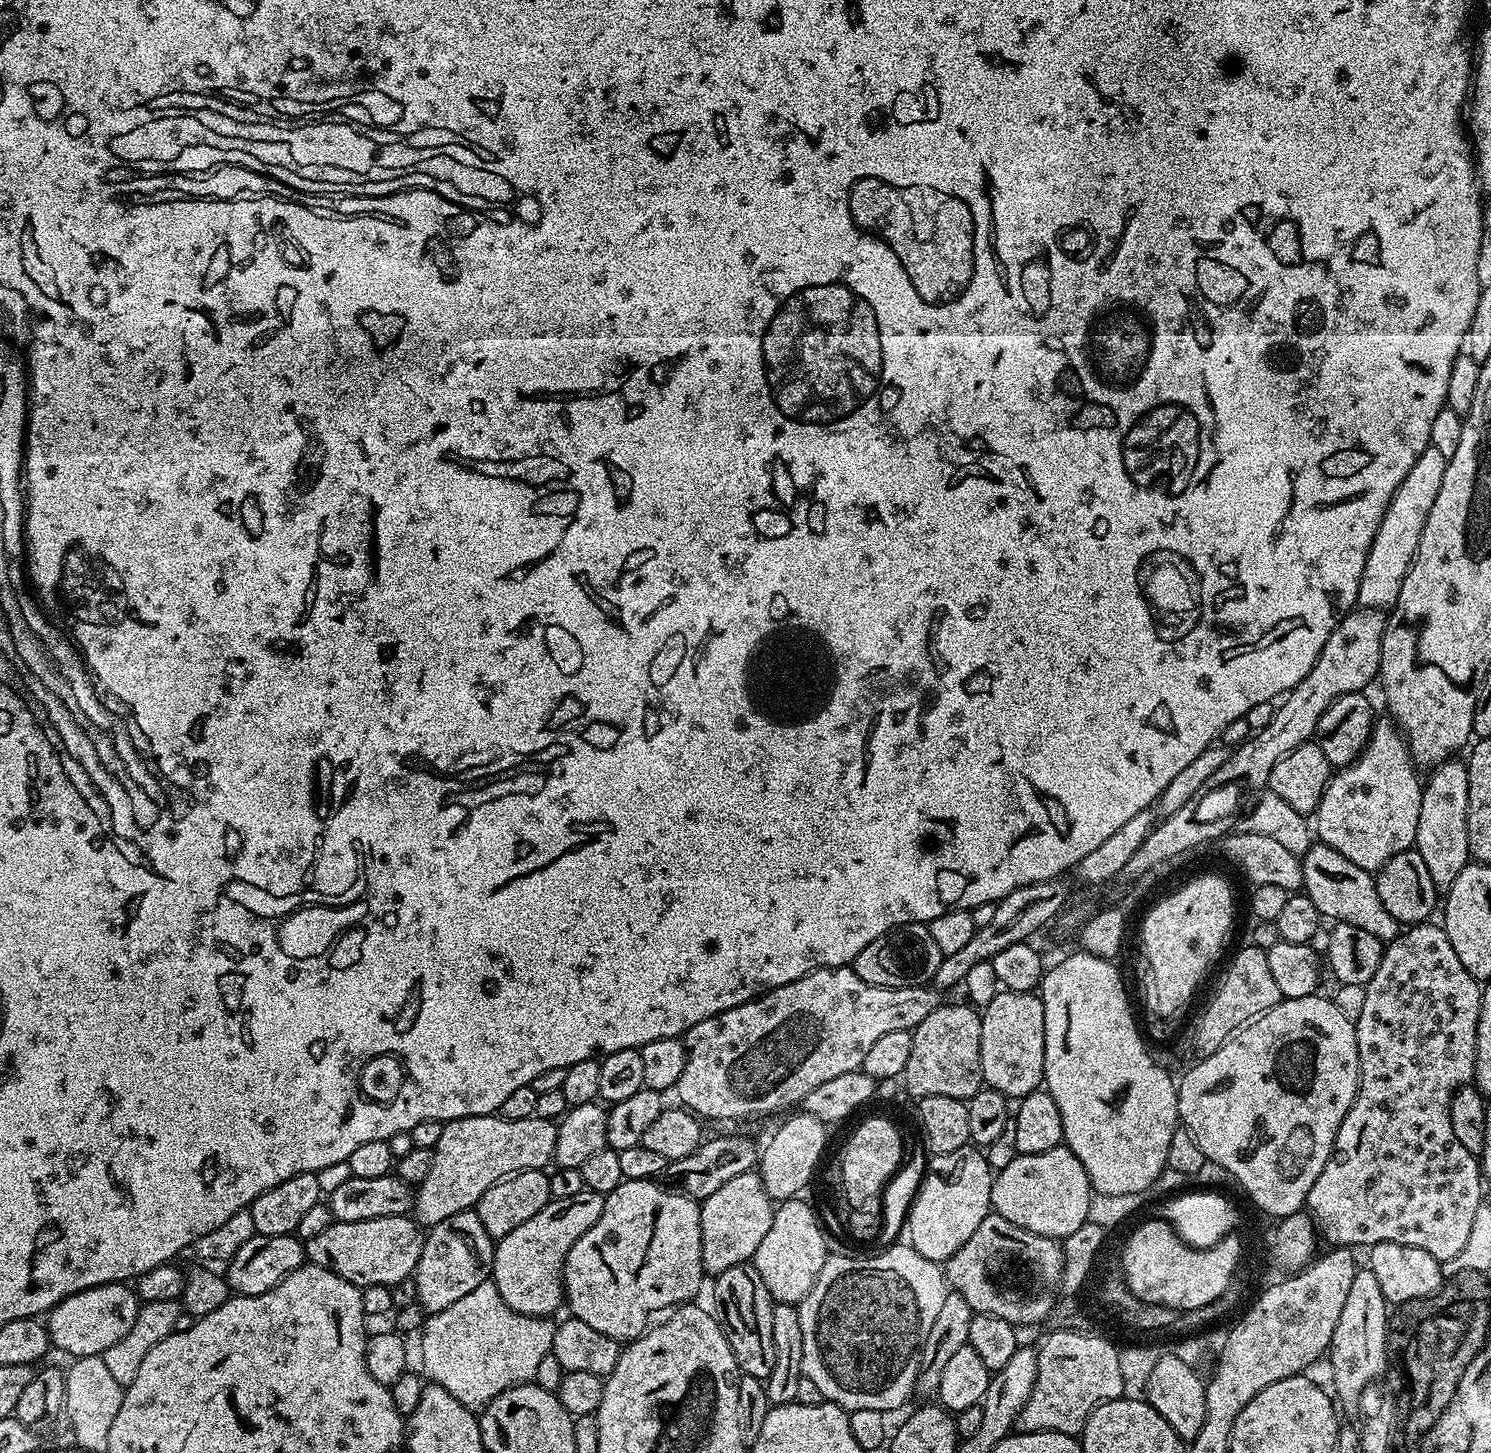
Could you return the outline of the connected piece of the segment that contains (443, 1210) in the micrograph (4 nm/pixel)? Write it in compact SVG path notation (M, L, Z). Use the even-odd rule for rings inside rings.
M499 1114L447 1121L442 1138L431 1149L428 1173L414 1192L415 1219L424 1226L437 1224L450 1218L450 1214L475 1209L482 1194L505 1176L531 1168L547 1169L553 1163L556 1130L553 1121L537 1115L521 1121L510 1121Z

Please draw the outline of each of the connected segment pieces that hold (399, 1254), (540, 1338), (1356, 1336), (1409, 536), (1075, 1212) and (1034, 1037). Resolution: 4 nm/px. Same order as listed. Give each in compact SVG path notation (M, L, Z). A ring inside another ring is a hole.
M411 1215L391 1216L390 1218L370 1218L366 1222L333 1222L322 1230L322 1234L317 1234L315 1238L310 1238L304 1246L304 1255L307 1263L317 1264L323 1268L330 1269L334 1274L346 1278L361 1290L370 1286L384 1286L391 1289L394 1284L400 1284L404 1279L411 1277L418 1266L418 1258L422 1258L422 1246L424 1245L425 1233L421 1225L417 1223Z
M486 1282L458 1298L454 1306L446 1306L446 1310L425 1319L418 1333L419 1367L431 1383L450 1390L462 1406L482 1410L498 1394L535 1381L538 1365L552 1351L555 1333L556 1324L551 1319L510 1310L496 1285Z
M1357 1267L1354 1274L1354 1283L1350 1285L1350 1291L1346 1298L1346 1303L1342 1305L1342 1315L1338 1318L1338 1326L1334 1326L1334 1338L1330 1349L1332 1356L1332 1384L1336 1387L1334 1396L1337 1401L1348 1412L1357 1411L1362 1394L1368 1387L1375 1385L1380 1375L1384 1372L1388 1360L1390 1364L1390 1349L1388 1346L1388 1318L1390 1315L1390 1305L1388 1299L1382 1294L1382 1286L1378 1286L1378 1278L1368 1267Z
M1429 447L1420 455L1418 462L1410 466L1410 474L1402 478L1402 486L1398 486L1392 495L1386 514L1378 526L1378 534L1374 534L1362 578L1358 582L1356 602L1359 607L1388 610L1395 604L1398 590L1402 590L1402 582L1410 570L1412 559L1416 557L1422 526L1426 526L1426 518L1430 518L1430 506L1434 506L1434 498L1438 498L1442 474L1446 474L1447 465L1448 457Z
M1061 1146L1054 1150L1046 1150L1042 1154L1017 1154L1010 1166L999 1169L992 1181L992 1206L995 1215L1006 1218L1006 1222L1014 1222L1014 1226L1022 1226L1039 1236L1050 1236L1053 1240L1063 1241L1065 1236L1074 1234L1082 1225L1089 1223L1088 1211L1092 1208L1094 1193L1092 1183L1078 1158L1068 1149Z
M1036 992L996 993L980 1017L980 1069L984 1084L1019 1102L1044 1083L1044 1004Z

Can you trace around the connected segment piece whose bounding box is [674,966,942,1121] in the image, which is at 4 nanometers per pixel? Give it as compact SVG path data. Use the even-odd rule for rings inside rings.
M850 966L843 968L815 968L812 972L806 973L802 978L798 978L786 986L771 988L769 992L756 997L755 1000L747 1000L742 1006L734 1006L722 1014L714 1014L714 1018L706 1018L706 1022L698 1022L698 1026L694 1026L690 1031L684 1033L682 1037L684 1049L688 1052L686 1054L686 1066L682 1066L682 1078L678 1078L674 1095L680 1099L677 1101L683 1107L705 1121L707 1121L706 1119L748 1120L751 1116L768 1116L771 1112L785 1111L784 1113L787 1113L792 1110L787 1110L787 1108L792 1108L795 1104L796 1107L803 1105L806 1094L810 1094L810 1090L818 1090L818 1086L822 1086L822 1082L830 1082L834 1078L838 1078L838 1074L846 1074L847 1072L863 1069L866 1054L870 1050L870 1046L874 1046L874 1042L878 1042L878 1038L892 1033L893 1030L911 1032L913 1028L918 1027L922 1022L922 1018L926 1018L926 1014L930 1014L934 1009L940 1007L942 997L939 995L941 996L941 993L932 986L922 988L918 986L906 986L905 988L874 986L870 982L862 982L862 978L858 978L858 974Z

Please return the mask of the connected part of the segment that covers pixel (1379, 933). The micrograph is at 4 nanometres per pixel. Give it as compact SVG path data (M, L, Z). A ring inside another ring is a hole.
M1319 842L1313 843L1302 857L1302 874L1303 891L1310 902L1318 906L1321 917L1328 919L1329 916L1329 921L1358 926L1358 930L1366 930L1374 934L1374 938L1385 942L1400 935L1402 925L1386 914L1382 898L1378 898L1373 873L1362 870L1362 866L1354 866L1354 862L1350 862L1350 858L1342 858L1338 850Z

